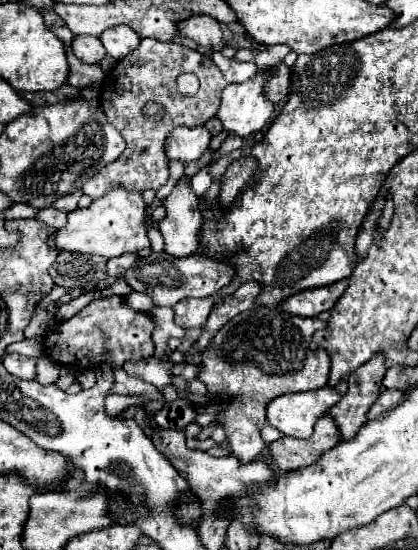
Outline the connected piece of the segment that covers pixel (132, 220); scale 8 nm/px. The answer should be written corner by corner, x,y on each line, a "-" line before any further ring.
110,190
110,194
94,200
88,208
78,208
68,214
68,224
54,232
52,246
76,254
96,254
104,258
122,256
128,252
140,252
150,246
144,228
146,204
140,192

